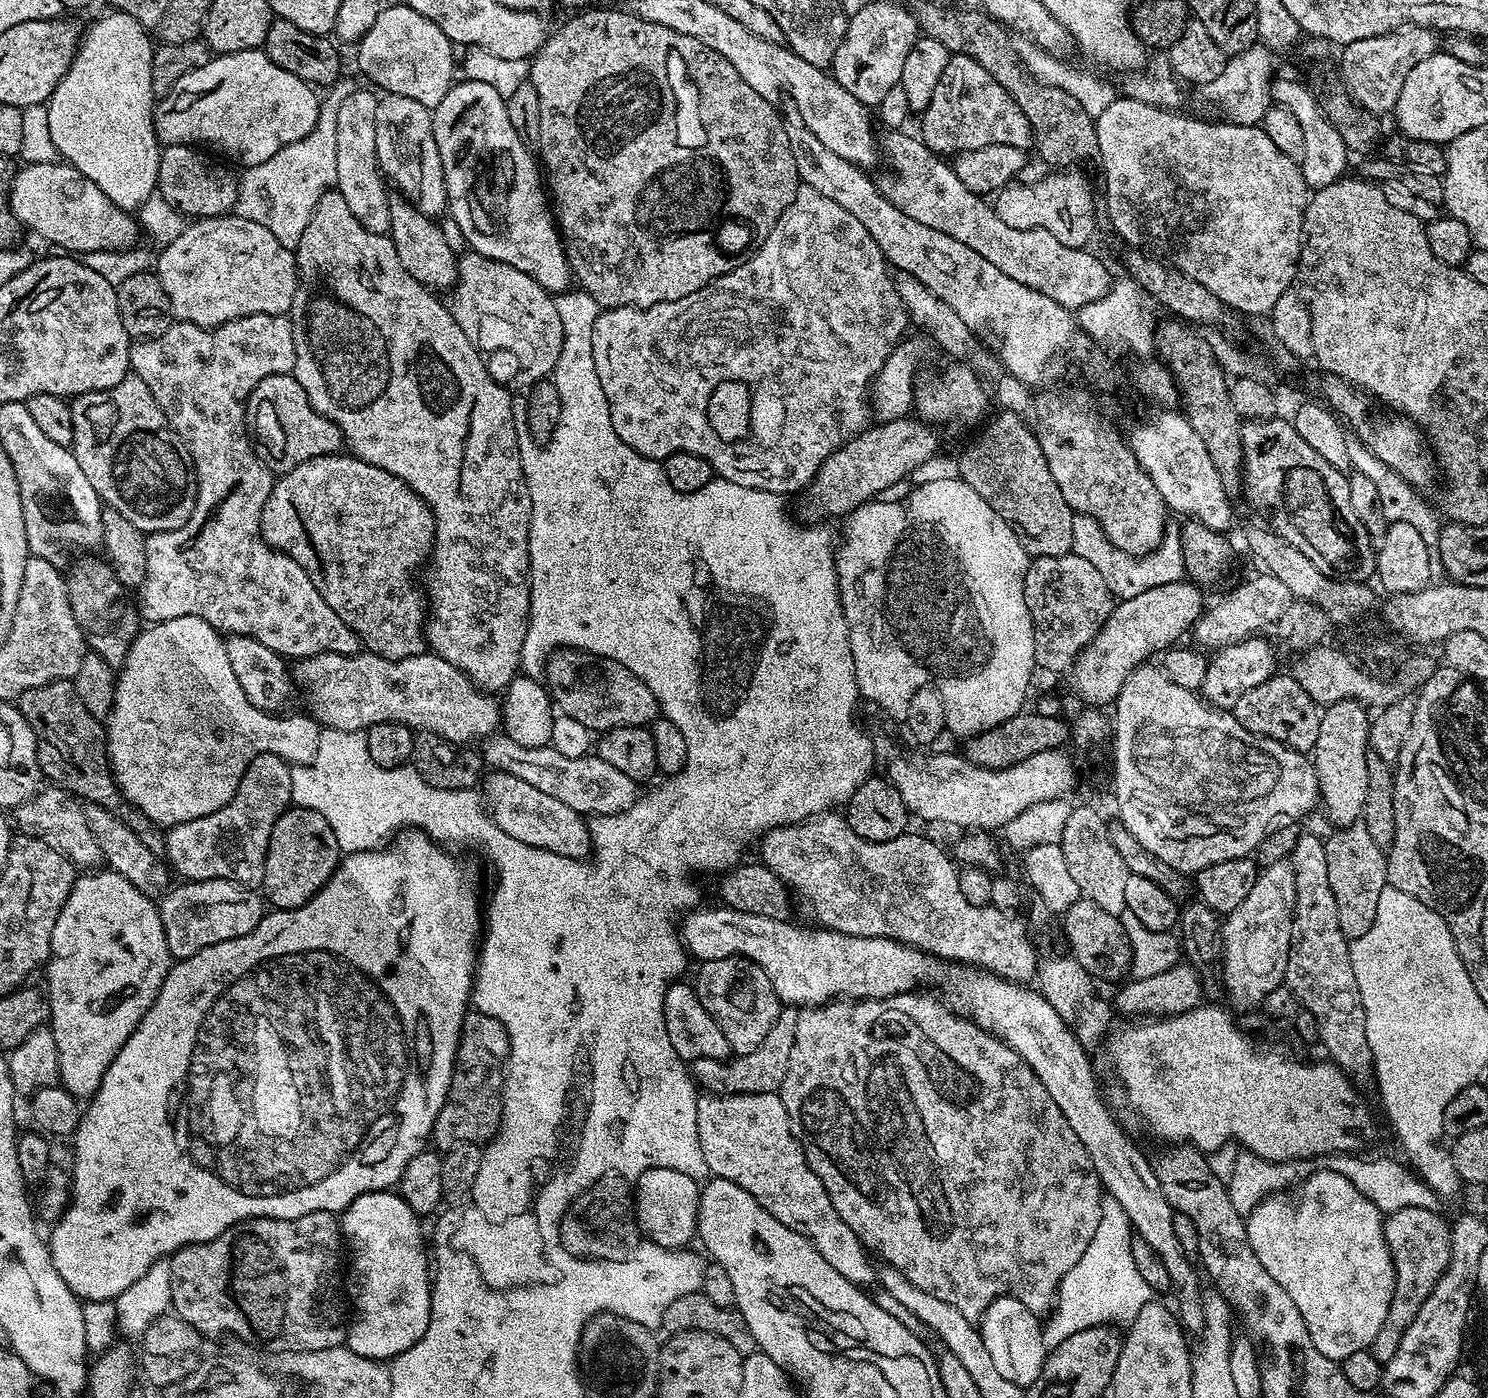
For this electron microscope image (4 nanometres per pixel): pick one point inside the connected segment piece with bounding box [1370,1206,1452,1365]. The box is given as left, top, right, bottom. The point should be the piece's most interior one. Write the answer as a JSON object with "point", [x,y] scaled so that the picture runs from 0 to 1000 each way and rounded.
{"point":[954,887]}

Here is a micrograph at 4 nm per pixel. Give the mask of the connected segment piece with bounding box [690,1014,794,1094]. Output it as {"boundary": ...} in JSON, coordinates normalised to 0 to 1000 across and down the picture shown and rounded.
{"boundary":[[[530,725],[524,726],[522,730],[522,733],[517,737],[517,740],[515,740],[513,747],[509,748],[509,751],[507,751],[501,755],[495,755],[491,760],[478,758],[477,757],[469,757],[464,759],[464,769],[466,773],[471,779],[478,779],[481,783],[497,783],[498,781],[524,782],[526,774],[528,771],[528,763],[531,763],[531,751],[534,748],[533,732],[534,730],[532,726],[530,727]]]}

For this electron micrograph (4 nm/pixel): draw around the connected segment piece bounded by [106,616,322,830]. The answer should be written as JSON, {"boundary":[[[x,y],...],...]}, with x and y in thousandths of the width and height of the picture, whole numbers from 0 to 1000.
{"boundary":[[[132,441],[117,442],[92,452],[77,486],[76,505],[71,514],[73,548],[84,572],[108,593],[149,579],[157,571],[163,554],[171,542],[185,541],[201,548],[210,546],[214,539],[216,518],[207,511],[191,512],[194,511],[177,509],[171,505],[160,491],[149,453]]]}

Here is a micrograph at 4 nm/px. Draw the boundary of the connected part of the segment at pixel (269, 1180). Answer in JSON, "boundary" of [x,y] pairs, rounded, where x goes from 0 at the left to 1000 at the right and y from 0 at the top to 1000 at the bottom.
{"boundary":[[[272,594],[260,605],[253,607],[252,609],[233,610],[228,616],[222,628],[202,649],[181,652],[175,657],[173,662],[168,668],[163,668],[163,671],[155,671],[155,674],[147,674],[144,677],[138,677],[138,680],[133,680],[133,682],[116,689],[116,692],[113,695],[113,698],[109,702],[109,708],[105,712],[105,716],[101,720],[101,722],[98,722],[98,725],[95,728],[95,731],[93,731],[90,740],[87,740],[87,742],[85,742],[85,745],[82,748],[82,751],[79,751],[77,760],[74,760],[64,784],[58,788],[59,793],[58,790],[54,800],[54,805],[52,805],[51,810],[47,815],[48,818],[48,858],[40,873],[34,876],[35,885],[33,883],[31,889],[36,906],[39,908],[39,911],[42,913],[42,917],[44,917],[44,920],[49,926],[54,928],[54,931],[77,931],[78,928],[82,926],[86,920],[92,917],[93,914],[98,911],[98,908],[107,901],[115,899],[116,896],[121,893],[124,893],[126,890],[141,888],[142,886],[149,883],[153,878],[156,878],[164,873],[169,873],[172,870],[183,870],[188,873],[194,873],[209,867],[228,868],[243,853],[257,853],[268,848],[269,841],[272,839],[272,835],[276,831],[276,828],[286,823],[290,812],[290,806],[294,800],[294,794],[297,794],[297,788],[301,782],[310,731],[313,725],[316,722],[317,702],[320,697],[321,679],[324,675],[324,644],[320,642],[320,635],[315,630],[314,625],[310,622],[306,621],[306,614],[300,612],[298,609],[300,609],[285,595]]]}

